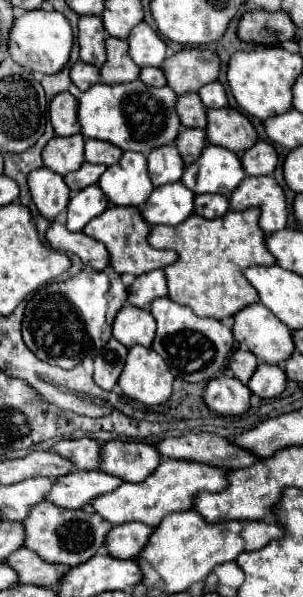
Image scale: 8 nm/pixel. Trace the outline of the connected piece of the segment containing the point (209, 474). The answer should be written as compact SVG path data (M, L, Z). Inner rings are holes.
M163 458L161 464L157 466L157 470L151 476L147 476L147 480L137 482L137 484L121 484L113 492L93 498L89 502L89 506L111 524L125 524L125 522L137 520L147 526L157 526L163 520L163 516L167 516L171 512L191 510L193 496L199 490L207 490L207 492L225 490L225 486L227 486L225 474L227 474L227 470L213 468L207 464Z

